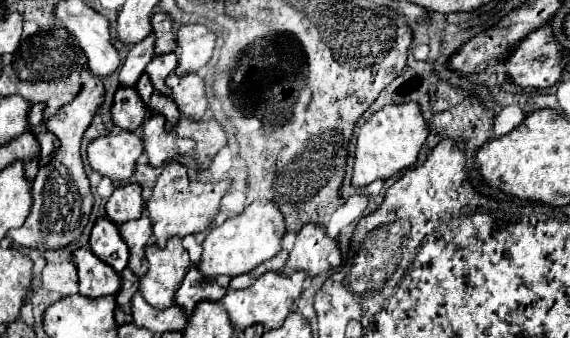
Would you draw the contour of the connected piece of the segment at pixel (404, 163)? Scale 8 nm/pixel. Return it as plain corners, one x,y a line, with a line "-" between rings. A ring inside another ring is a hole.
406,102
406,104
388,104
376,114
370,116
370,120
360,128
358,144
356,144
356,158
354,158
354,176
352,186
364,188
372,184
378,178
392,178
400,170
410,168
422,144
428,138
428,124
422,116
418,102

